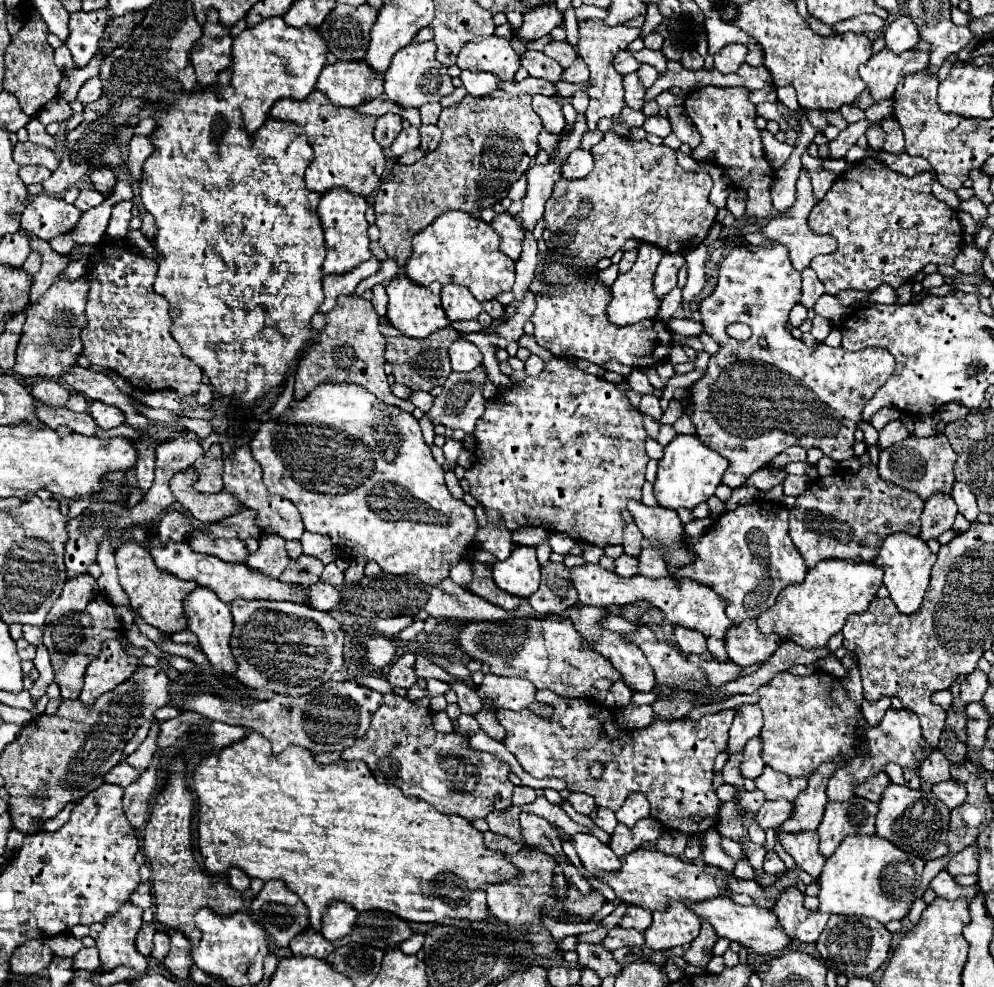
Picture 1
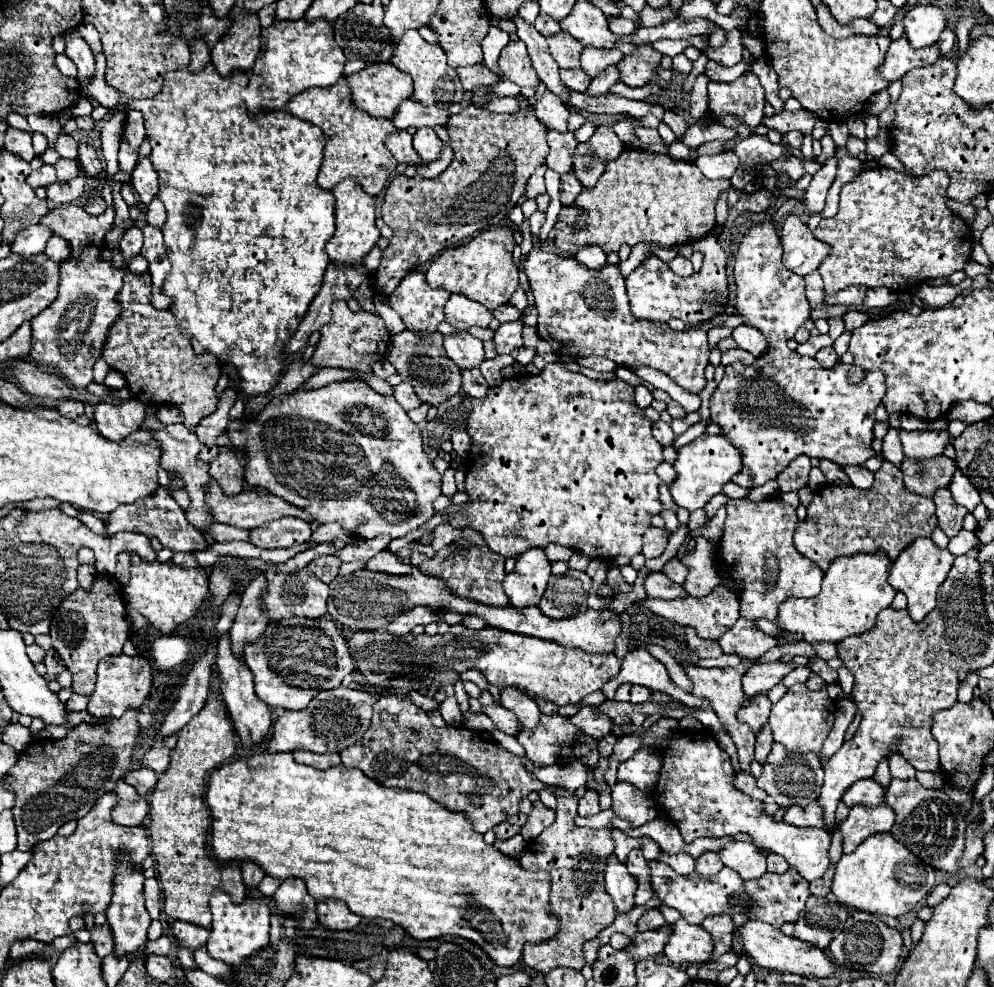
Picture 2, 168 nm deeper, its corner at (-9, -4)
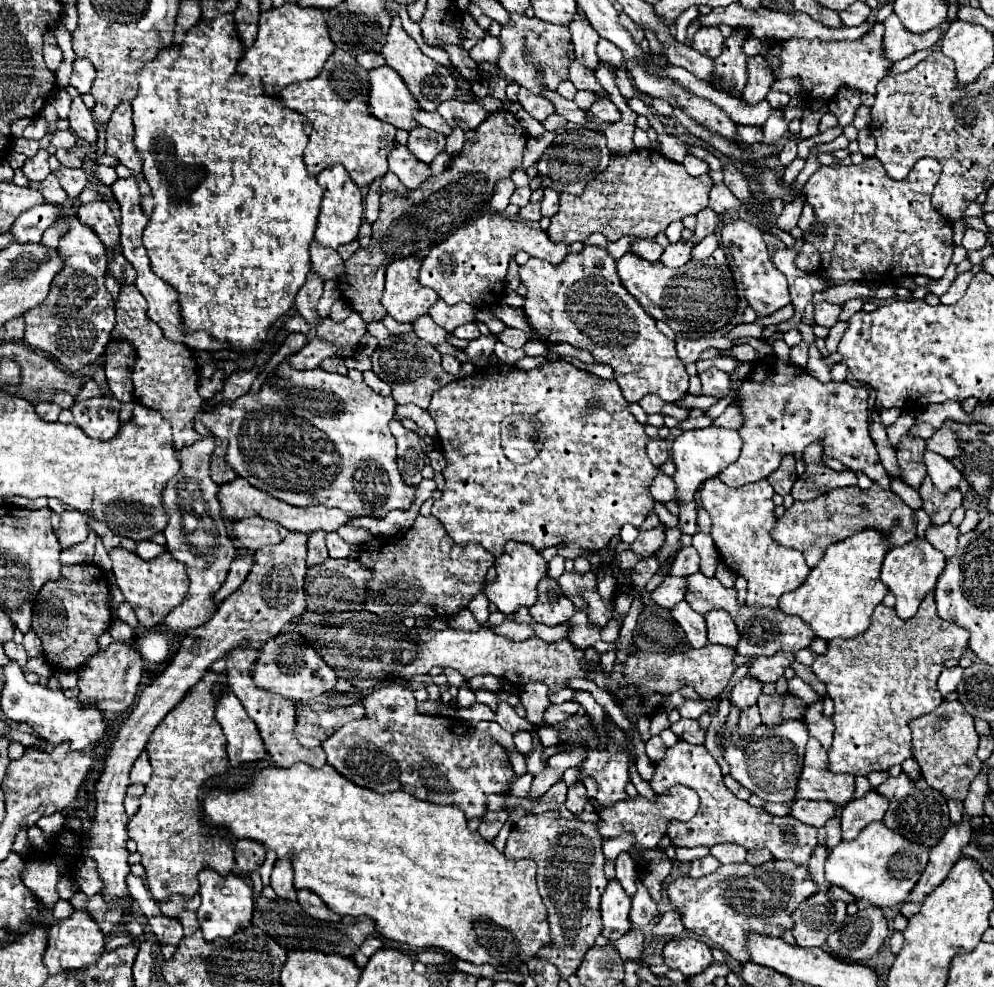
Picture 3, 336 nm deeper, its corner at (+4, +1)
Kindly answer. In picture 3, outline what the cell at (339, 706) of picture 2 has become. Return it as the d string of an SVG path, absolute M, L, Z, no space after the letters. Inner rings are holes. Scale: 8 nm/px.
M310 703L310 705L298 705L298 719L294 735L306 749L314 749L322 745L324 739L328 739L336 729L340 729L344 723L362 719L364 717L364 705L354 703L350 707L328 707L322 703Z

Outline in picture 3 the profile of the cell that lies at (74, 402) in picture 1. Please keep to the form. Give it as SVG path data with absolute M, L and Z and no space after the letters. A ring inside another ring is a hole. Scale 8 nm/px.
M40 401L34 405L34 411L36 415L40 415L40 419L44 419L46 423L54 423L58 421L58 415L60 415L60 407L50 403L50 401Z

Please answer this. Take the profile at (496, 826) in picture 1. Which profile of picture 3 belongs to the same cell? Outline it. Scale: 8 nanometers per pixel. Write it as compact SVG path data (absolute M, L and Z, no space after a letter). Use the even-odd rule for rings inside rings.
M490 811L488 815L484 815L484 819L480 819L480 827L478 827L478 833L486 839L486 841L494 841L496 835L500 833L502 825L506 823L508 819L508 813L506 811Z

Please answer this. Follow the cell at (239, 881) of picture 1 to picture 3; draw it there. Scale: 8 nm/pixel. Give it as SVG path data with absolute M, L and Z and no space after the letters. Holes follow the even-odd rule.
M240 839L236 841L234 845L234 855L236 855L236 865L244 871L244 873L250 873L250 871L256 871L260 869L260 865L264 863L264 855L266 855L266 847L264 845L258 845L256 841L246 841L246 839Z

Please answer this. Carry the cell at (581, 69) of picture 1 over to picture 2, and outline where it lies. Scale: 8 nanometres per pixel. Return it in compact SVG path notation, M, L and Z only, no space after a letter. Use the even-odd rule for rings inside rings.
M585 48L581 54L581 70L595 78L601 74L609 64L619 64L623 60L623 52L619 48L599 50L599 48Z

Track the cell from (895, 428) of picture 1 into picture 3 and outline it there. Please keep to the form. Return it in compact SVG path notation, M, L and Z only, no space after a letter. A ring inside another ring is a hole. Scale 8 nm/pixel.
M940 427L940 429L934 433L934 437L926 441L926 449L934 451L934 453L940 453L940 455L946 457L946 459L960 457L960 453L962 453L958 435L956 435L952 429L948 429L948 427Z

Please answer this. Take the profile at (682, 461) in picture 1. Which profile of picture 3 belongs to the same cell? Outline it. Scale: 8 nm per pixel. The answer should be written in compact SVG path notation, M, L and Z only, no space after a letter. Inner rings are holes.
M704 427L704 429L692 429L684 431L678 435L672 443L672 461L676 465L674 481L676 481L676 491L680 501L692 501L694 491L708 479L716 477L720 471L724 471L730 463L734 463L740 455L742 443L740 435L734 429L724 429L724 427Z

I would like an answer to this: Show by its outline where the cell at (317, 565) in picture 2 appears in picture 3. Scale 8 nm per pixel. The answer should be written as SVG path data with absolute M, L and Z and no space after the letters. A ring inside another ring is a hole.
M316 531L310 535L308 541L308 565L318 565L324 559L328 559L328 549L326 549L326 531Z

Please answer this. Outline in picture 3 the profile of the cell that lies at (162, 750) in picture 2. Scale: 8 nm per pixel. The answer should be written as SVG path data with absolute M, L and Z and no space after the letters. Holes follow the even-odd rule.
M142 751L140 757L136 759L132 771L130 771L130 783L142 783L142 785L146 785L150 775L152 775L152 767L150 767L146 751Z

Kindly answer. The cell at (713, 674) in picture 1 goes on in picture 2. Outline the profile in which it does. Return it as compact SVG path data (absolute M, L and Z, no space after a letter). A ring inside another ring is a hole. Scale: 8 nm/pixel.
M757 662L751 664L743 678L743 692L747 696L755 696L759 692L769 692L775 684L781 682L785 674L789 674L795 666L785 662Z

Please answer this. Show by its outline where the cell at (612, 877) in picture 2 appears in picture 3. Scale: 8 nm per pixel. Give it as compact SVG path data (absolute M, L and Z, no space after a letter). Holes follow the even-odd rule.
M616 879L608 881L608 887L602 895L600 903L602 911L602 935L610 941L620 939L624 933L630 931L630 897L624 893Z

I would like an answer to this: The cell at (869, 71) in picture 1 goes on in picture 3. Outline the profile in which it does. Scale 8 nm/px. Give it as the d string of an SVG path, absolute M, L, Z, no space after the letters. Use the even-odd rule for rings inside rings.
M890 15L884 23L884 49L890 61L900 61L920 49L930 49L938 43L942 29L936 27L932 31L926 31L924 35L912 35L910 31L904 31L904 25L900 23L900 19L896 19L896 15Z

